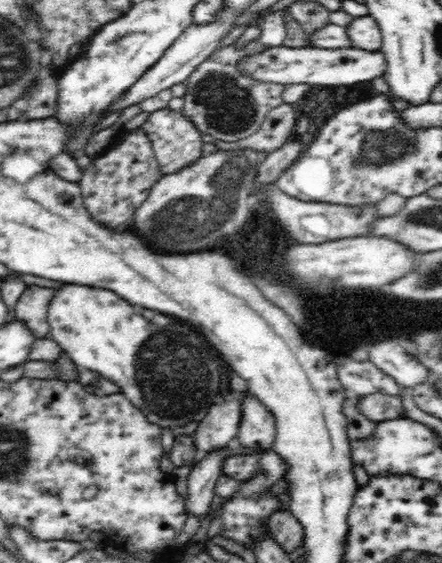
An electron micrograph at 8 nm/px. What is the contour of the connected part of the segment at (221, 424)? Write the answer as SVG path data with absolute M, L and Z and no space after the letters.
M230 393L239 398L222 400L222 403L212 404L207 414L194 431L196 450L208 453L220 446L226 446L228 441L237 437L242 419L242 399L248 393Z

